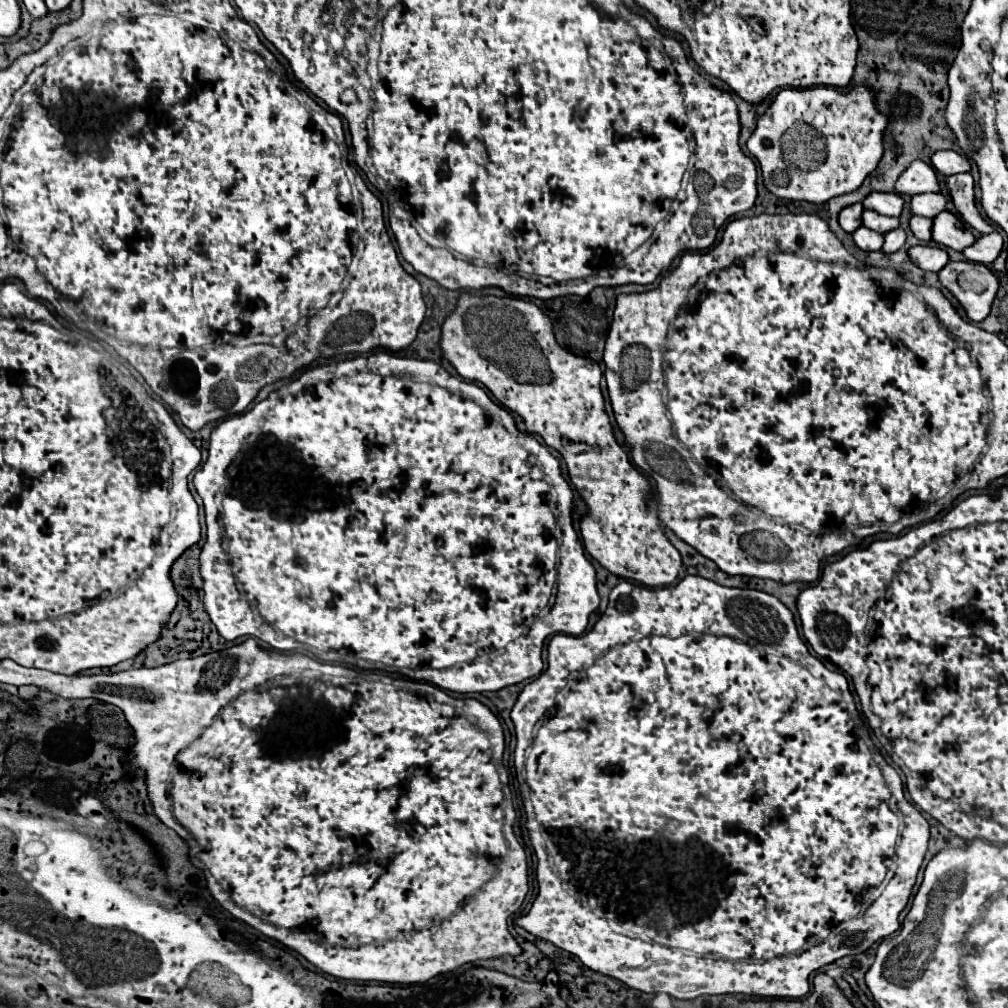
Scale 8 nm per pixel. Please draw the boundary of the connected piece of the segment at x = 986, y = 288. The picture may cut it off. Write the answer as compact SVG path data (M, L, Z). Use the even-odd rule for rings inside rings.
M948 263L940 273L940 283L960 301L968 317L980 323L988 317L998 293L998 277L980 263Z

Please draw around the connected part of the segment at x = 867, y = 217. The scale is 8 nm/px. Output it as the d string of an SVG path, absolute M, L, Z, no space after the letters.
M866 209L864 215L862 215L862 221L868 229L874 229L874 231L880 231L880 233L888 233L892 229L896 229L900 225L898 217L886 217L886 215L880 215L872 209Z

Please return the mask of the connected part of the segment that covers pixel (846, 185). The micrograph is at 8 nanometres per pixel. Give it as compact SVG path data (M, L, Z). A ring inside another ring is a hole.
M852 85L848 91L840 91L836 87L782 89L766 113L758 119L758 125L746 147L758 159L764 185L770 193L782 199L826 203L832 197L856 191L862 181L878 167L884 153L886 127L888 119L876 107L876 93L866 85Z

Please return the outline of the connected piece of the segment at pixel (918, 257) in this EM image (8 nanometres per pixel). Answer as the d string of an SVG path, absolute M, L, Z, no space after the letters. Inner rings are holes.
M916 245L908 249L908 255L914 265L918 265L924 271L934 271L934 273L938 273L948 263L946 249L932 247L932 245Z

